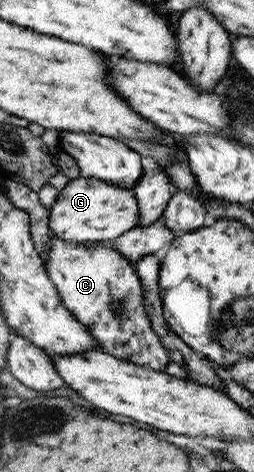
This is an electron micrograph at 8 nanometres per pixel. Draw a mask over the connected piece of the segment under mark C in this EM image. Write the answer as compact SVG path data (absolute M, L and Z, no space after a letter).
M50 235L44 266L62 296L64 306L88 328L105 353L138 366L163 372L171 363L167 348L151 326L144 286L134 265L106 242L66 242Z

